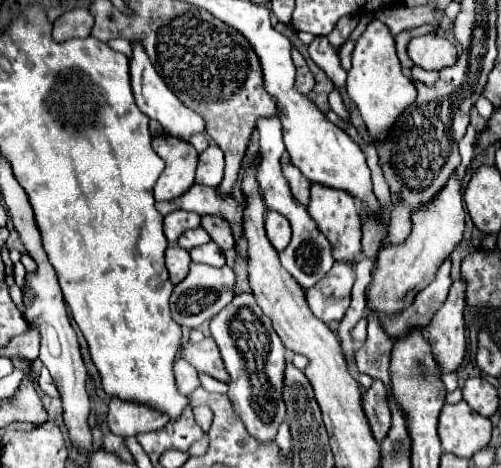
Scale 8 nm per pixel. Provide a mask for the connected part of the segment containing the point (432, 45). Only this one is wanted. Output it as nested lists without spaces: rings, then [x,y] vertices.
[[[437,33],[413,37],[407,45],[407,55],[427,71],[441,71],[457,61],[455,45]]]

